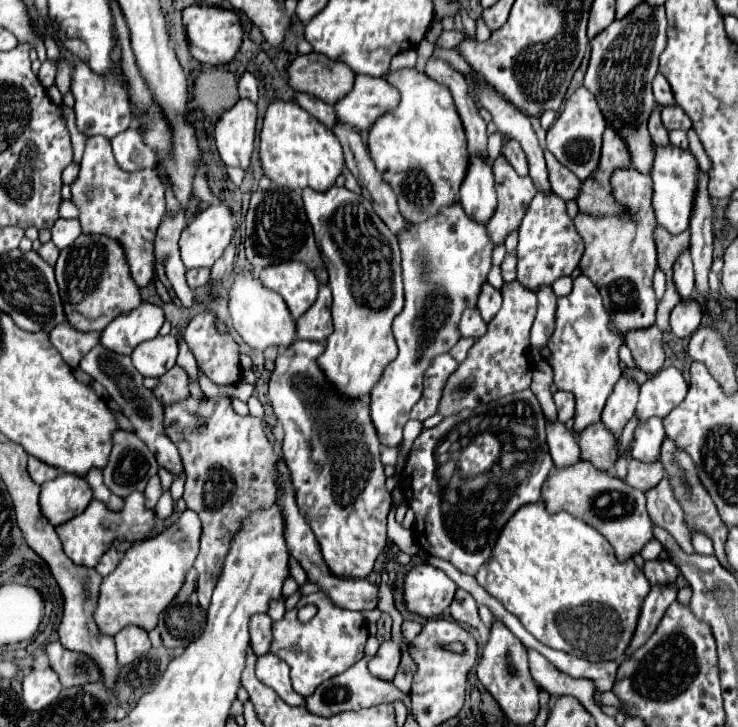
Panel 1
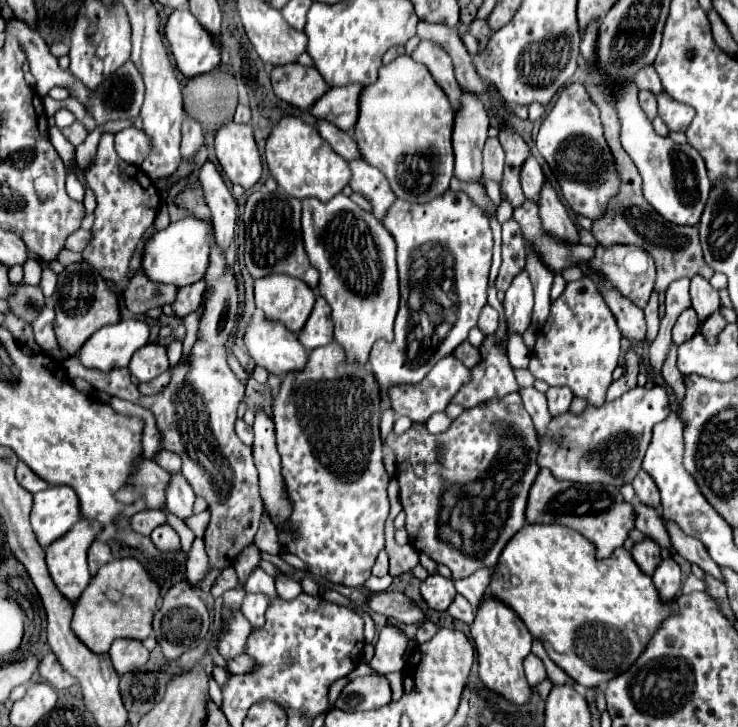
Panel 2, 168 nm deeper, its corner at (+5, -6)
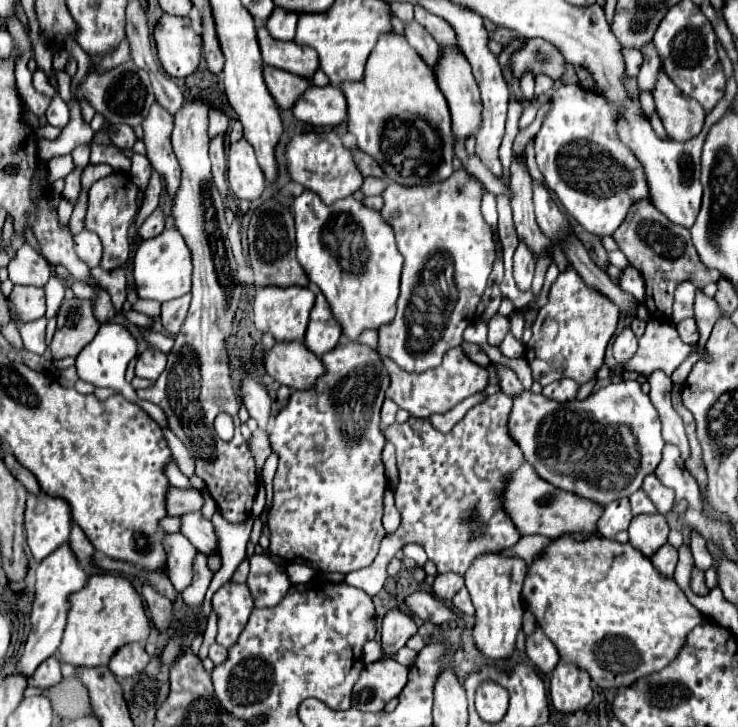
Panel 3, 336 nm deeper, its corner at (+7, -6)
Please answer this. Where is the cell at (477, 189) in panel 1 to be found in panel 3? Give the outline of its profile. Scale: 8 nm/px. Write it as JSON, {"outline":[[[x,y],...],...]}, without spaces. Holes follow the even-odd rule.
{"outline":[[[460,46],[442,48],[442,62],[438,62],[438,70],[434,70],[434,74],[436,74],[436,82],[438,82],[444,98],[448,100],[448,106],[450,106],[452,132],[458,140],[466,140],[482,124],[482,102],[480,102],[480,90],[474,82],[470,64],[466,62],[466,56],[462,54]]]}

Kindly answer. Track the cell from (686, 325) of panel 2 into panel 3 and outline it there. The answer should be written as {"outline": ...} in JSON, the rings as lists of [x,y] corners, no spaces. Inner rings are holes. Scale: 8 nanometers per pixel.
{"outline":[[[686,318],[686,320],[678,322],[676,330],[686,344],[696,344],[698,342],[698,326],[694,326],[694,318]]]}

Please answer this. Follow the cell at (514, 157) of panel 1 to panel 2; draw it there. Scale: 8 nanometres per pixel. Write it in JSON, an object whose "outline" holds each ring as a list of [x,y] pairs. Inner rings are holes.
{"outline":[[[532,154],[524,162],[524,166],[520,168],[520,182],[522,182],[522,190],[524,190],[526,198],[536,200],[536,196],[540,192],[540,186],[544,182],[544,174],[542,174],[542,168]]]}

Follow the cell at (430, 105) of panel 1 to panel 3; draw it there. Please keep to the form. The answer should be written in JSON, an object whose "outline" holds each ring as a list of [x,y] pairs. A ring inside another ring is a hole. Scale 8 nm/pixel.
{"outline":[[[382,34],[366,62],[362,80],[342,82],[340,90],[348,102],[348,132],[356,136],[362,152],[380,162],[388,180],[418,186],[442,182],[454,172],[454,138],[446,98],[430,66],[402,34]]]}

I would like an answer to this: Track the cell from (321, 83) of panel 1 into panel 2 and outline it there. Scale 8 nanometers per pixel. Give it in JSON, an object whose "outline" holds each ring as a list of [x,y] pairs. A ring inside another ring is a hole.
{"outline":[[[298,62],[274,68],[270,78],[274,94],[300,110],[310,110],[328,92],[328,84],[320,78],[318,70],[314,66],[300,66]]]}

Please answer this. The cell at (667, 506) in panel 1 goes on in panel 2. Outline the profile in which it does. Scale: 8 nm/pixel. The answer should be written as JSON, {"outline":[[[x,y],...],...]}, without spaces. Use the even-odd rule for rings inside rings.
{"outline":[[[664,518],[664,526],[666,526],[668,534],[670,534],[670,540],[672,540],[674,550],[676,550],[684,560],[688,560],[688,562],[692,562],[692,564],[698,564],[704,572],[708,572],[708,574],[712,574],[714,578],[722,580],[720,570],[718,570],[718,564],[712,562],[712,558],[708,556],[708,552],[706,552],[706,548],[702,546],[700,540],[696,540],[696,538],[692,538],[692,536],[684,534],[684,532],[680,530],[680,526],[676,526],[676,522],[672,522],[672,520],[666,520],[666,518]]]}

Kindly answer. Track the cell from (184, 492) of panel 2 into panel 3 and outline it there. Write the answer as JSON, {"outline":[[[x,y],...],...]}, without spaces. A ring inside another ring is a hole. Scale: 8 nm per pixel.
{"outline":[[[184,514],[182,518],[182,534],[206,556],[218,554],[218,538],[214,532],[214,524],[202,514]]]}

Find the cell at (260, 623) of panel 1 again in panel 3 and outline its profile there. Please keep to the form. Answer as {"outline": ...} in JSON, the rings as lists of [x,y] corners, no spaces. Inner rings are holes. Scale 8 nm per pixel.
{"outline":[[[254,554],[250,558],[250,574],[246,584],[250,586],[258,608],[276,606],[292,586],[286,570],[266,554]]]}

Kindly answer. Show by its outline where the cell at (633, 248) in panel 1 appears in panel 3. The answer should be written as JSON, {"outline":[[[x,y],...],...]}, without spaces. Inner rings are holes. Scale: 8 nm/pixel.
{"outline":[[[634,266],[624,270],[624,276],[620,280],[620,288],[624,292],[632,294],[638,302],[644,302],[644,278],[642,278],[642,274]]]}

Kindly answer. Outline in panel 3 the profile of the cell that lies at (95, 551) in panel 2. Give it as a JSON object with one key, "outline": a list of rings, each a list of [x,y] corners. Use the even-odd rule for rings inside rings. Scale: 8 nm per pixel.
{"outline":[[[72,522],[72,532],[70,532],[68,544],[70,544],[70,548],[78,560],[90,560],[94,554],[94,546],[90,546],[90,540],[84,536],[80,526],[74,522]]]}

